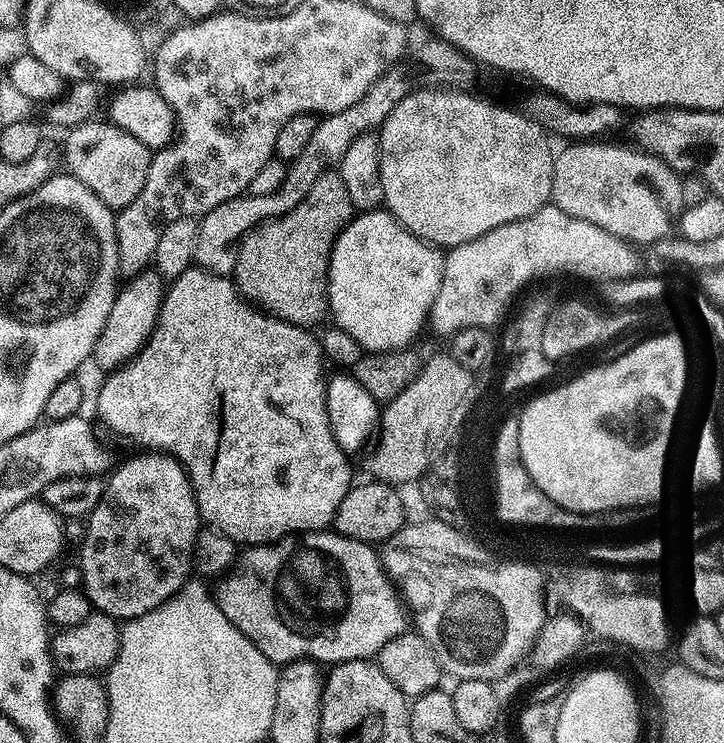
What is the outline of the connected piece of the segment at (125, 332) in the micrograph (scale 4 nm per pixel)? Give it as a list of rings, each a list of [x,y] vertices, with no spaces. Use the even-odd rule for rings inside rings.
[[[143,270],[131,277],[125,284],[128,285],[123,285],[114,298],[110,316],[106,318],[106,324],[98,334],[97,342],[91,352],[91,359],[96,360],[97,366],[104,374],[123,368],[133,356],[140,353],[154,330],[160,307],[164,301],[166,281],[155,270]]]

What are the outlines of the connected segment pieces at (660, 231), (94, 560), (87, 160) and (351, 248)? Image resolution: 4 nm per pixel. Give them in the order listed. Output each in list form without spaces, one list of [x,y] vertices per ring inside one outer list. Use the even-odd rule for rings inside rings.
[[[572,142],[564,149],[555,153],[556,161],[554,162],[554,178],[552,179],[552,199],[551,203],[555,207],[560,208],[566,214],[570,214],[574,218],[582,218],[586,222],[590,222],[594,226],[598,226],[602,230],[606,230],[610,234],[614,234],[619,240],[625,241],[632,246],[637,244],[645,244],[651,246],[657,244],[664,236],[669,235],[673,231],[674,225],[677,223],[678,217],[684,211],[685,205],[682,200],[683,186],[681,177],[670,167],[665,160],[658,158],[654,154],[645,152],[639,146],[631,146],[627,148],[624,144],[612,144],[616,142]]]
[[[144,450],[139,453],[141,456],[132,456],[129,460],[124,460],[120,465],[111,469],[106,483],[103,485],[100,493],[100,501],[92,507],[91,512],[86,517],[88,525],[84,528],[84,541],[80,544],[80,561],[78,567],[80,570],[80,583],[82,591],[87,596],[93,609],[98,612],[104,612],[111,616],[117,622],[127,622],[138,619],[142,614],[154,610],[158,606],[165,604],[175,592],[180,592],[190,579],[190,569],[194,564],[194,553],[196,550],[196,539],[202,531],[202,521],[200,511],[196,505],[196,496],[192,492],[192,484],[188,481],[188,473],[178,463],[175,458],[168,455],[167,452],[158,452],[155,450]]]
[[[100,118],[85,120],[65,136],[68,137],[64,144],[62,140],[62,160],[66,168],[68,164],[67,171],[100,198],[106,207],[119,210],[130,206],[130,202],[134,202],[134,198],[138,198],[138,194],[144,191],[146,174],[154,152],[138,142],[138,138],[111,122],[103,124]]]
[[[373,210],[360,212],[340,232],[339,238],[334,242],[332,253],[328,258],[328,312],[333,316],[335,327],[346,330],[350,338],[354,338],[359,344],[370,352],[395,352],[409,347],[412,338],[419,332],[420,326],[424,326],[428,317],[428,311],[432,308],[434,298],[438,294],[438,286],[442,282],[442,270],[444,269],[444,256],[439,247],[433,246],[426,240],[420,240],[413,232],[407,232],[387,210]]]

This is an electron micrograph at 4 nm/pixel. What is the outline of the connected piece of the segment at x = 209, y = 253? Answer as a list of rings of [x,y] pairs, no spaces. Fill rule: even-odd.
[[[406,66],[381,80],[367,96],[361,98],[354,106],[348,106],[346,110],[339,111],[338,114],[323,117],[317,123],[309,144],[302,149],[302,154],[298,154],[298,158],[287,165],[286,178],[282,182],[282,186],[278,186],[278,190],[274,190],[274,194],[237,196],[235,200],[222,202],[222,206],[205,212],[203,216],[199,217],[200,229],[198,230],[195,263],[199,267],[217,274],[224,274],[235,269],[237,245],[247,236],[251,228],[256,228],[259,224],[264,224],[279,216],[290,214],[290,210],[294,210],[294,206],[298,206],[302,202],[302,198],[306,198],[306,194],[310,194],[310,186],[314,186],[314,182],[318,182],[318,178],[322,178],[324,172],[335,169],[339,165],[341,158],[346,154],[346,149],[350,147],[350,142],[354,142],[354,138],[372,132],[377,127],[378,121],[383,122],[390,114],[392,107],[403,96],[409,96],[413,92],[413,88],[408,85],[408,80],[403,74],[406,74]]]

